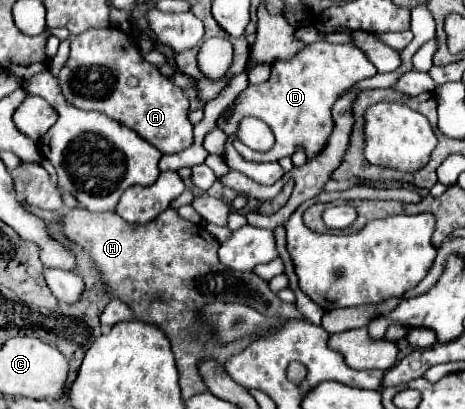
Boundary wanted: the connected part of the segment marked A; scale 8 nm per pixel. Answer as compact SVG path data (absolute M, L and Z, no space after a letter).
M116 28L88 30L70 36L70 58L58 72L58 84L68 104L82 110L98 110L126 124L162 154L176 154L192 146L192 124L188 120L188 98L168 82L156 66L144 62L130 38Z

